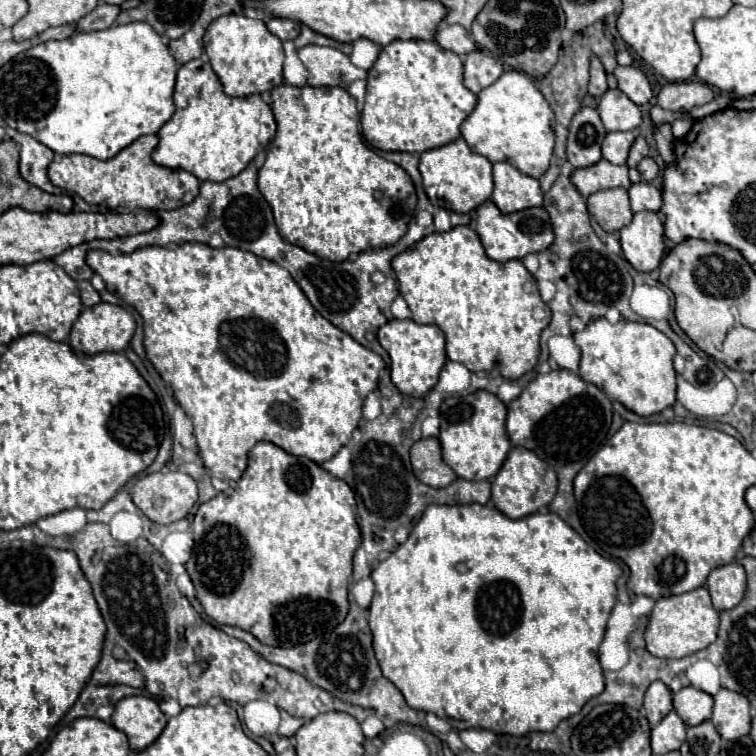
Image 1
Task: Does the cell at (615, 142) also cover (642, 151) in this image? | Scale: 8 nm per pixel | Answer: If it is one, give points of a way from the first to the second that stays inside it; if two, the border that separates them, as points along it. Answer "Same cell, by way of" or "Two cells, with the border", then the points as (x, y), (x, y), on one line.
Two cells, with the border (627, 166), (629, 150), (630, 147), (634, 144), (637, 135)

